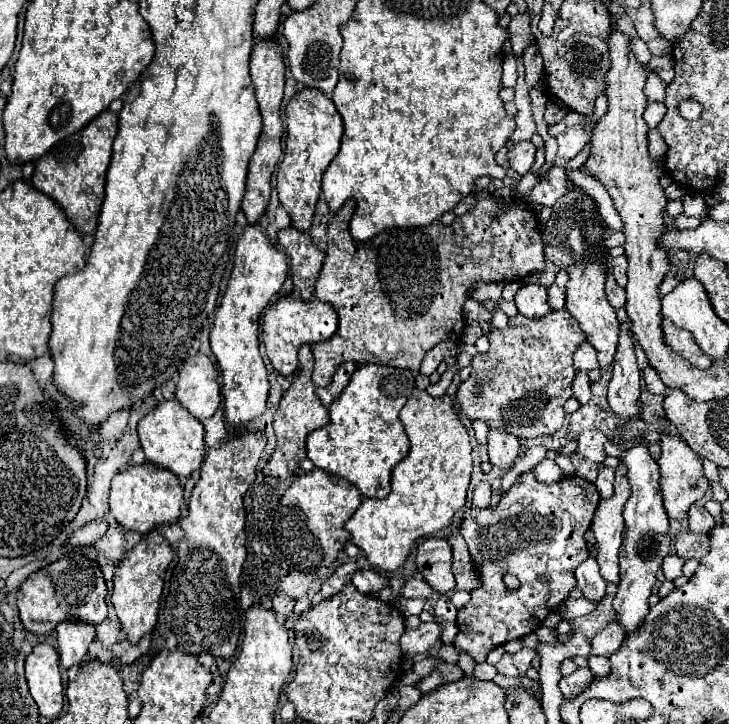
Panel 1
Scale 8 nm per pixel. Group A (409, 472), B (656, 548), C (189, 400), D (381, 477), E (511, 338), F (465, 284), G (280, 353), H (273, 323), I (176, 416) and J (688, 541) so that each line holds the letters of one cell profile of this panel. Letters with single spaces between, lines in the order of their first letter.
A
B
C
D
E
F
G H
I
J

